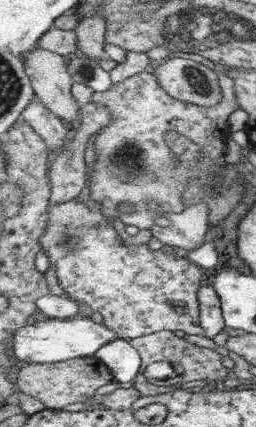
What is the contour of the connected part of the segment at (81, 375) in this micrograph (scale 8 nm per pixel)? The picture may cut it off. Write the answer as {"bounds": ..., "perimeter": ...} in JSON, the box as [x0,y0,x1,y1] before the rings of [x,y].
{"bounds":[17,357,116,409],"perimeter":[[[94,357],[70,359],[65,363],[29,364],[17,378],[20,392],[40,400],[47,409],[62,409],[70,404],[87,405],[96,397],[96,390],[116,382],[110,368]]]}

